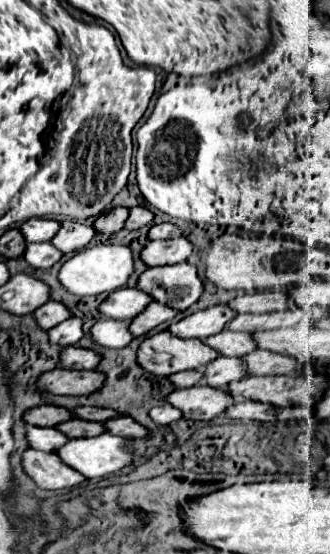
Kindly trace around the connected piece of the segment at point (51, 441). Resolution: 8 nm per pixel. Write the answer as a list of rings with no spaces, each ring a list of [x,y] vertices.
[[[27,426],[27,440],[29,446],[41,452],[57,452],[63,444],[67,444],[67,436],[59,432],[57,428],[37,428],[37,426]]]

